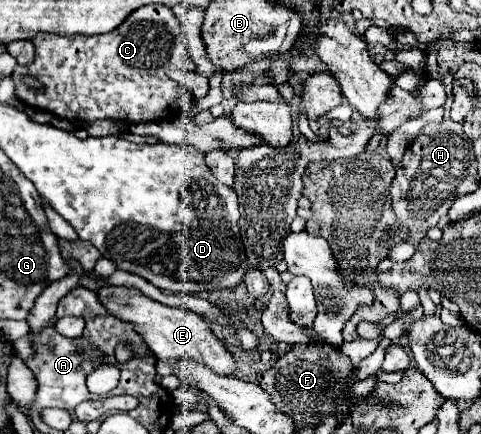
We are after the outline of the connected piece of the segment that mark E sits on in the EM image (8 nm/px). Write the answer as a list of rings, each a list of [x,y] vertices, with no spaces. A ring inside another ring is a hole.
[[[102,286],[98,292],[98,298],[108,308],[110,314],[126,322],[132,322],[136,332],[142,334],[142,338],[146,340],[148,348],[156,354],[156,358],[162,358],[162,362],[156,366],[156,372],[160,376],[170,374],[170,362],[174,362],[174,358],[188,358],[194,362],[202,362],[204,366],[210,366],[214,374],[226,374],[230,378],[236,378],[238,368],[236,368],[232,354],[226,350],[222,340],[214,336],[214,332],[196,312],[188,308],[164,306],[140,294],[138,290],[124,288],[124,286]]]

